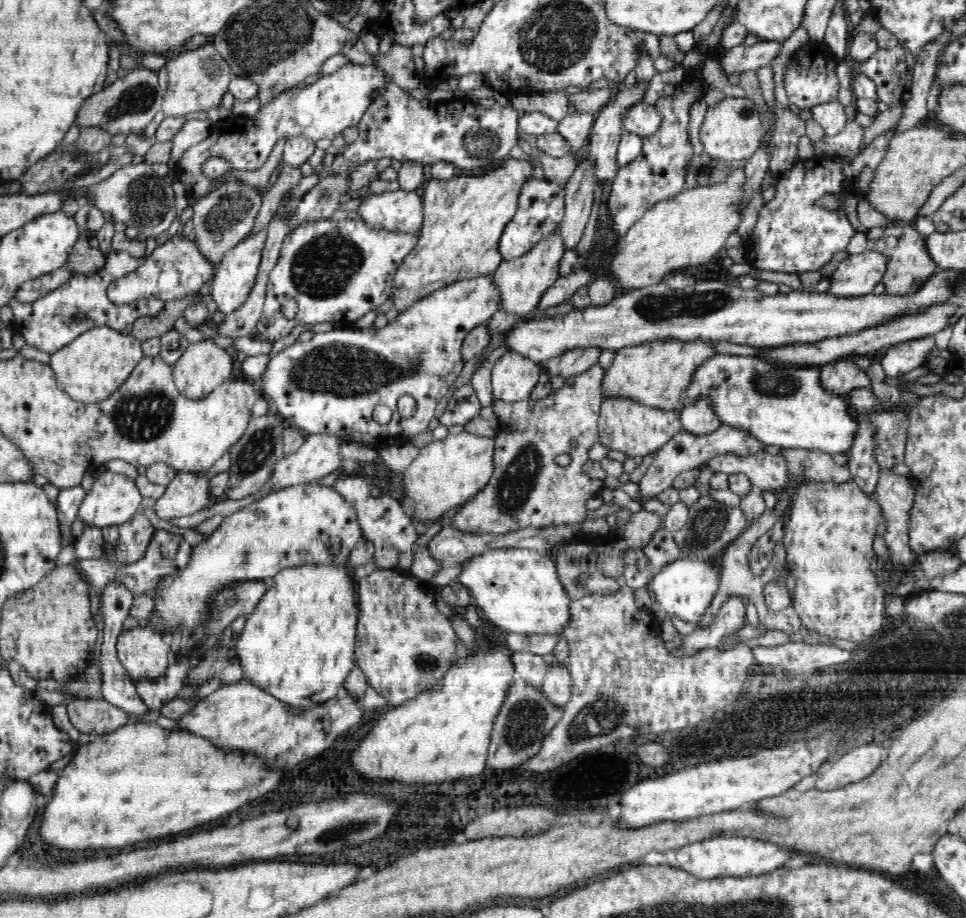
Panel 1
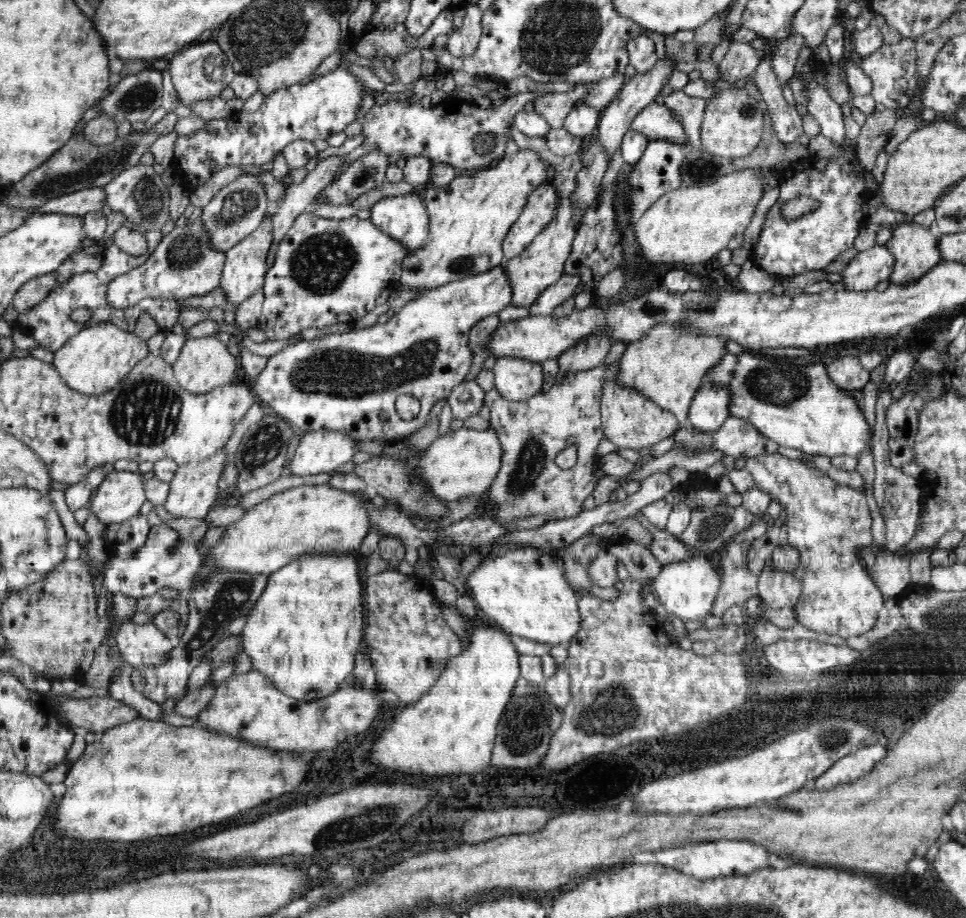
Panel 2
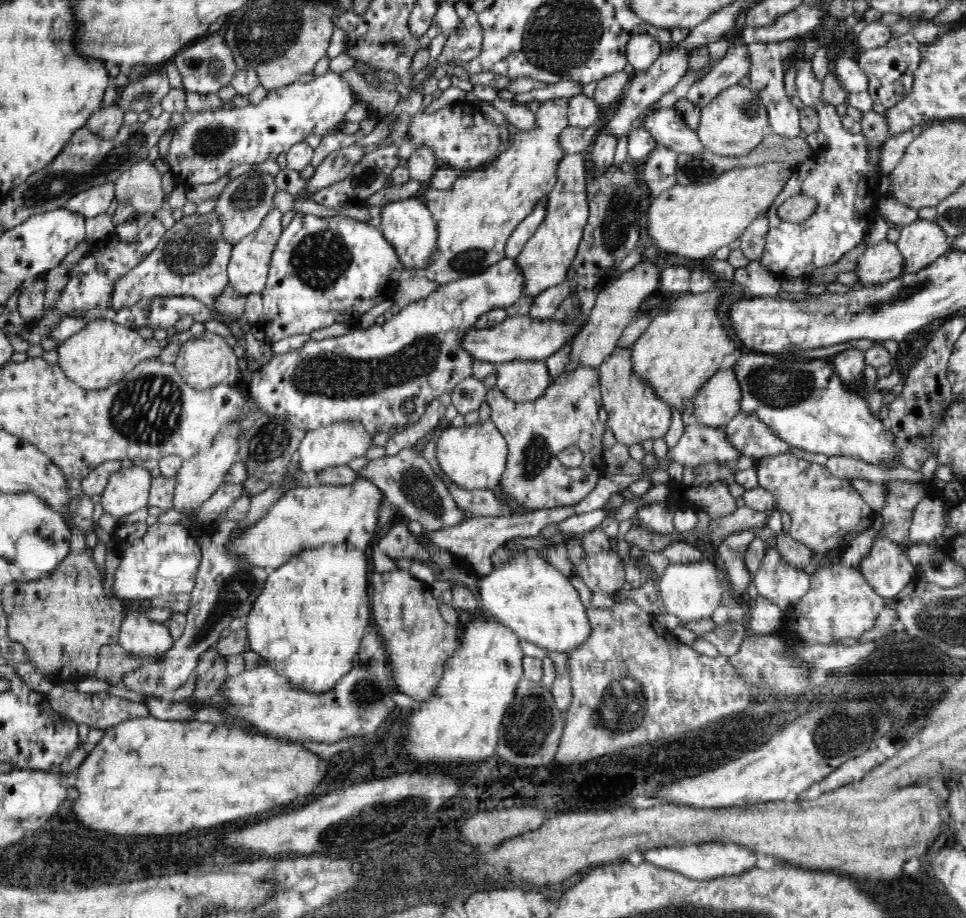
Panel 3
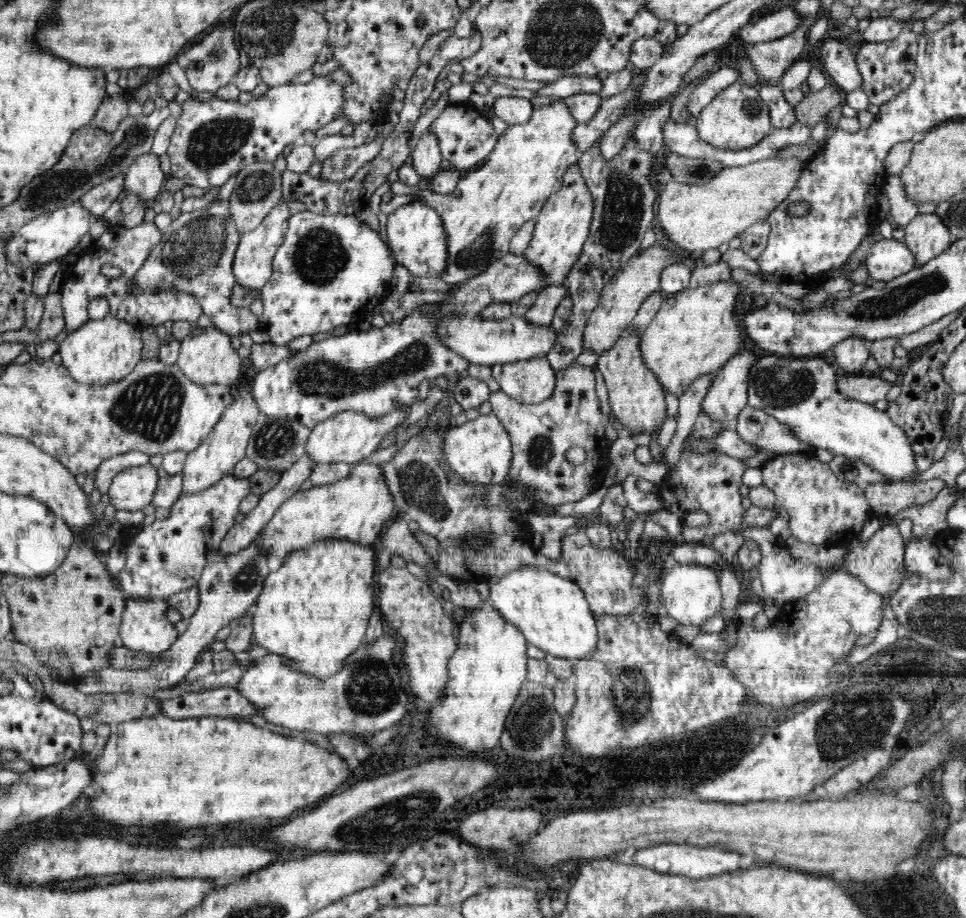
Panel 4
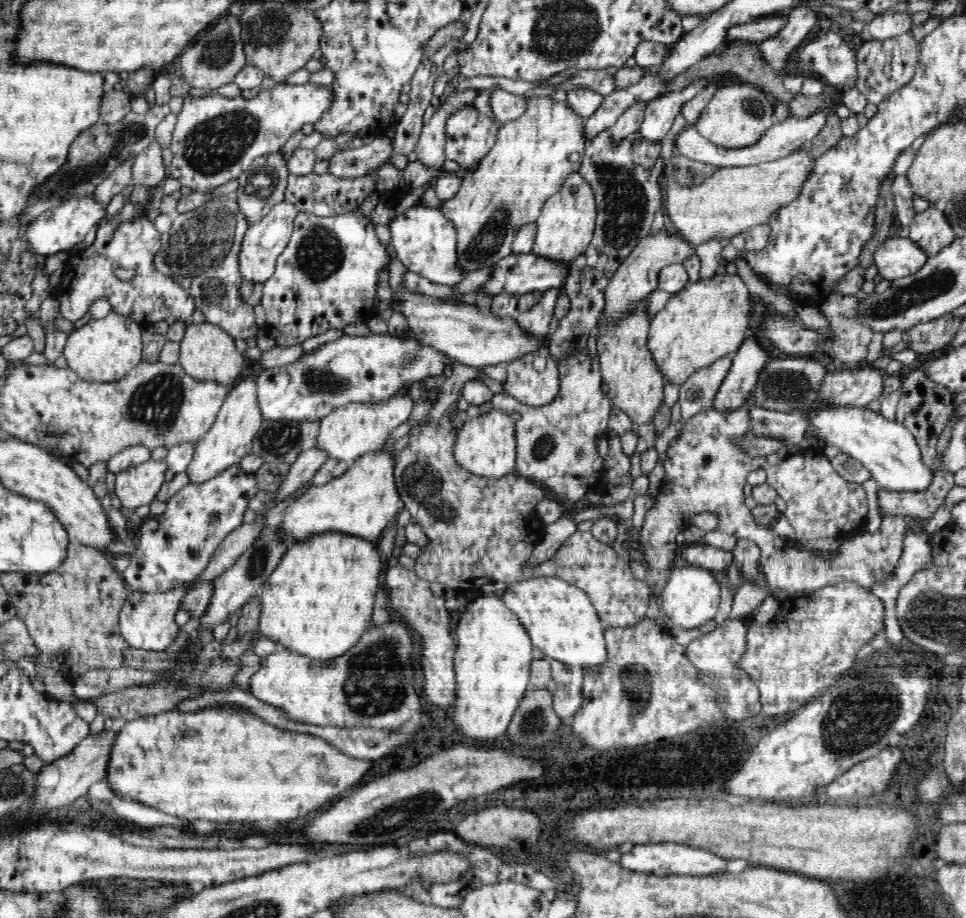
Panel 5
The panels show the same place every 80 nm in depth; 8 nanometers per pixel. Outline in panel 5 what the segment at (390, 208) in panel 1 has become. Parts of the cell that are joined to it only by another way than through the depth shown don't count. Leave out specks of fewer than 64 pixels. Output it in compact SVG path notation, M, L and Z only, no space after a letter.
M418 203L402 213L398 213L391 221L389 221L389 229L391 234L390 246L391 252L398 260L408 268L410 272L419 274L420 277L427 278L431 283L442 284L449 287L461 282L466 272L461 272L457 265L457 234L452 221L446 218L446 215L440 209L434 209Z

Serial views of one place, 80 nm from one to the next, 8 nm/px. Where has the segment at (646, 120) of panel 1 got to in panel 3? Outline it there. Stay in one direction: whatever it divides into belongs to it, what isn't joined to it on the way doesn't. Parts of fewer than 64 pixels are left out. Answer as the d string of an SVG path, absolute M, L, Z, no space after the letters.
M673 108L650 112L642 124L658 145L668 147L676 154L695 155L705 150L697 133L688 128Z

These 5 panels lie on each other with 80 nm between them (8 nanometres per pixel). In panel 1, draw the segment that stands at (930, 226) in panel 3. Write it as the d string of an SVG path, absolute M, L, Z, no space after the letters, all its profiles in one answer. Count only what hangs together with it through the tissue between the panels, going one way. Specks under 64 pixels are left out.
M913 223L900 228L884 228L882 236L874 242L871 250L881 252L887 258L886 272L882 284L886 287L886 295L912 295L918 291L938 268L930 258L926 248L926 237L920 236Z

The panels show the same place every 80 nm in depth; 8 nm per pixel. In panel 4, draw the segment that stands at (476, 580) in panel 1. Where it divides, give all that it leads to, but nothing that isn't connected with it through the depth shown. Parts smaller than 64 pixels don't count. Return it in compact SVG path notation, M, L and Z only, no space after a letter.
M522 566L489 583L489 591L490 604L544 654L575 662L595 651L598 631L584 591L559 573Z

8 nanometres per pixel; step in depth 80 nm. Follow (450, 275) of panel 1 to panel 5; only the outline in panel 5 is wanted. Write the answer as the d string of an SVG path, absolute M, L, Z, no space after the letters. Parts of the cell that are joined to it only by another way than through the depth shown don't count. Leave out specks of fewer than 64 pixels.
M537 96L526 99L526 112L510 122L503 123L498 129L498 134L495 138L495 144L491 147L490 152L481 161L476 164L472 169L468 169L461 173L461 185L459 191L456 193L454 198L450 200L441 200L440 210L446 215L446 218L452 221L454 228L456 229L457 241L457 265L461 272L472 272L473 270L482 270L482 268L488 268L493 266L495 262L498 262L501 258L506 258L509 254L513 253L512 245L514 237L521 226L530 222L535 222L539 217L540 211L544 203L553 195L560 190L566 177L573 172L579 170L582 164L583 154L587 140L583 135L583 124L585 119L578 116L571 108L567 101L554 101L549 96Z

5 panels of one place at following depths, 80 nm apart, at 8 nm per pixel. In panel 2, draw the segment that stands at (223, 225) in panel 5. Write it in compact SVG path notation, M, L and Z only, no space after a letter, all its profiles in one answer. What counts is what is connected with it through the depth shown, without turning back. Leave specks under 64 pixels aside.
M196 219L191 225L187 223L183 228L175 226L171 232L163 236L158 246L138 268L129 270L108 283L107 302L116 310L124 310L136 306L144 299L178 301L192 296L206 296L220 289L224 261L225 251L215 250L213 246L209 246L209 233L204 230L201 219Z

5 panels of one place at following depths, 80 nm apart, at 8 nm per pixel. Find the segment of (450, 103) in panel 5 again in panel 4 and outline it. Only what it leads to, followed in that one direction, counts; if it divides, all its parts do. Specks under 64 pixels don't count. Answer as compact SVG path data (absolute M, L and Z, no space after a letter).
M429 129L422 133L412 152L412 165L421 178L431 178L440 171L442 155L437 138Z

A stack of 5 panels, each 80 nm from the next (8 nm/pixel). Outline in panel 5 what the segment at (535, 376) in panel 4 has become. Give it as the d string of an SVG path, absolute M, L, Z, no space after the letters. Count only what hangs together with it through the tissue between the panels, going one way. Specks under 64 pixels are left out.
M550 340L539 352L526 354L513 362L492 366L492 370L484 370L484 374L498 380L504 391L531 407L549 405L556 398L560 388L557 363L550 355Z

